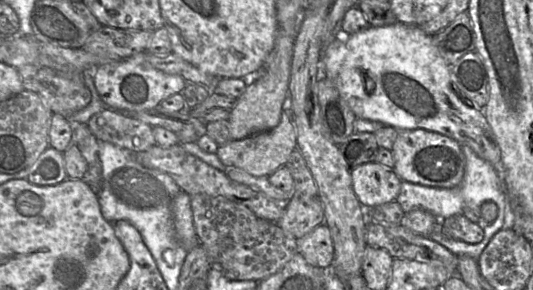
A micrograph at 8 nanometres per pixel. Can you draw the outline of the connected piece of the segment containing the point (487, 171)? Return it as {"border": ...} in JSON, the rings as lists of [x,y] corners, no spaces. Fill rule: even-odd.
{"border":[[[461,145],[461,149],[465,156],[465,170],[459,185],[452,188],[440,188],[402,181],[396,201],[405,213],[413,209],[423,209],[435,215],[439,220],[462,214],[464,208],[470,208],[480,218],[478,225],[484,230],[484,236],[493,238],[498,231],[513,227],[513,212],[510,207],[510,200],[502,191],[498,176],[492,165],[480,158],[469,146]],[[486,201],[496,203],[498,208],[497,217],[492,222],[486,222],[481,218],[480,208]]]}

